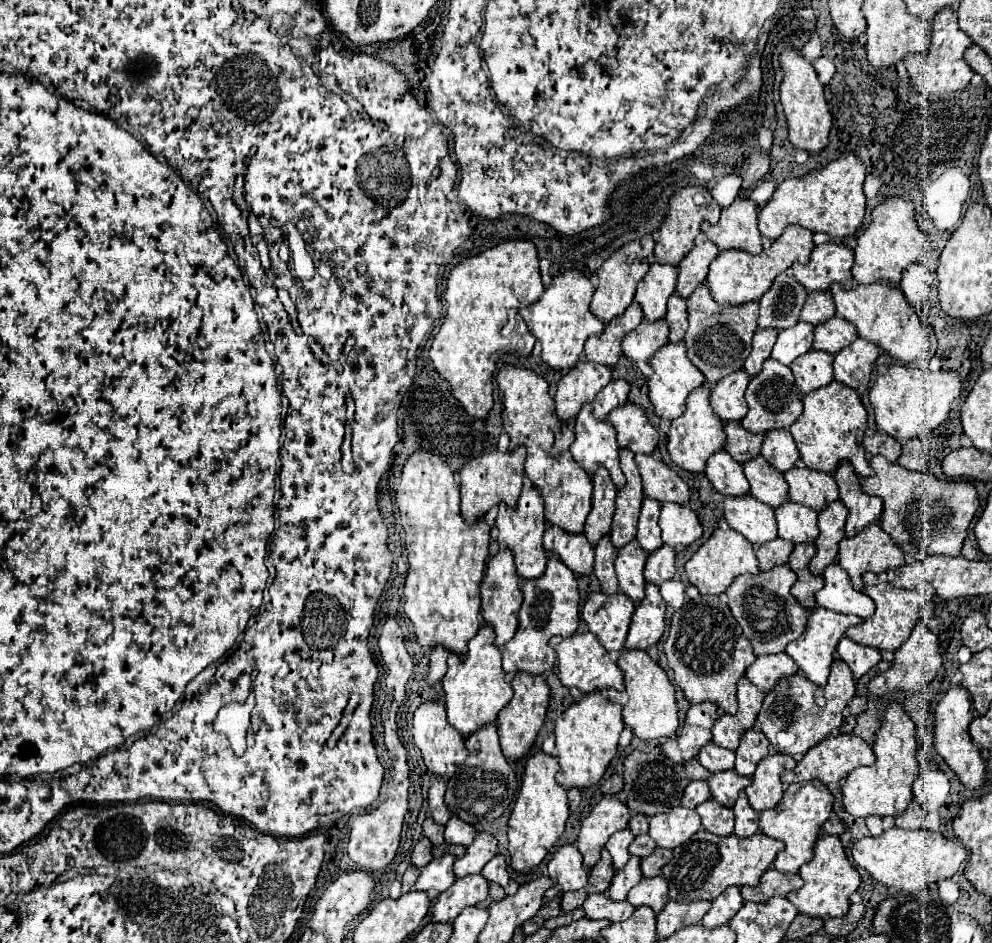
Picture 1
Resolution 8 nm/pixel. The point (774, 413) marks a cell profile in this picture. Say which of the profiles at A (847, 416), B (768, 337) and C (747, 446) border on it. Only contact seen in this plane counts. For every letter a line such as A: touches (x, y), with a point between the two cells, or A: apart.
A: touches (799, 414)
B: touches (761, 368)
C: touches (750, 431)

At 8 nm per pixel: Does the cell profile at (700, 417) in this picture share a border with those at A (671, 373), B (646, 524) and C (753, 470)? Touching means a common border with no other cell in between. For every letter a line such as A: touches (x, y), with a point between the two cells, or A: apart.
A: touches (686, 399)
B: apart
C: apart

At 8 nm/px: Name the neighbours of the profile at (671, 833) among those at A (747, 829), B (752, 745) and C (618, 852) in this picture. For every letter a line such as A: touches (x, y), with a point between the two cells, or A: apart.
A: apart
B: apart
C: apart

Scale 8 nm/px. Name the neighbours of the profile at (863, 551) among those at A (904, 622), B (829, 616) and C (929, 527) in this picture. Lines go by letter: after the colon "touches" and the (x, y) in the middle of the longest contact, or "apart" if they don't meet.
A: touches (863, 580)
B: apart
C: touches (893, 541)

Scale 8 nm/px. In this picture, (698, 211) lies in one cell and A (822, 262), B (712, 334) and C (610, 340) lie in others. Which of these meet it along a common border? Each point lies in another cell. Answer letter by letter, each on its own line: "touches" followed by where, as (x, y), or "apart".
A: apart
B: apart
C: apart

